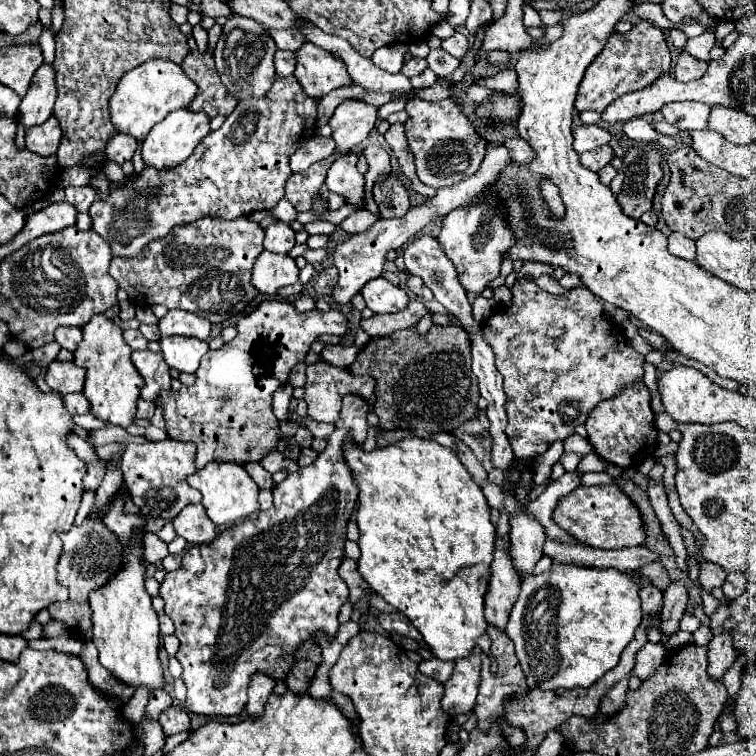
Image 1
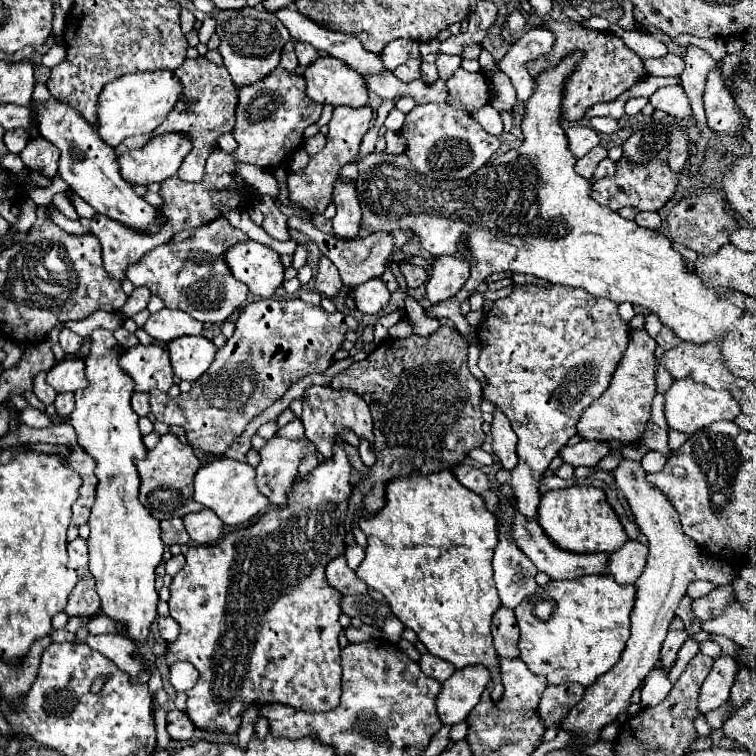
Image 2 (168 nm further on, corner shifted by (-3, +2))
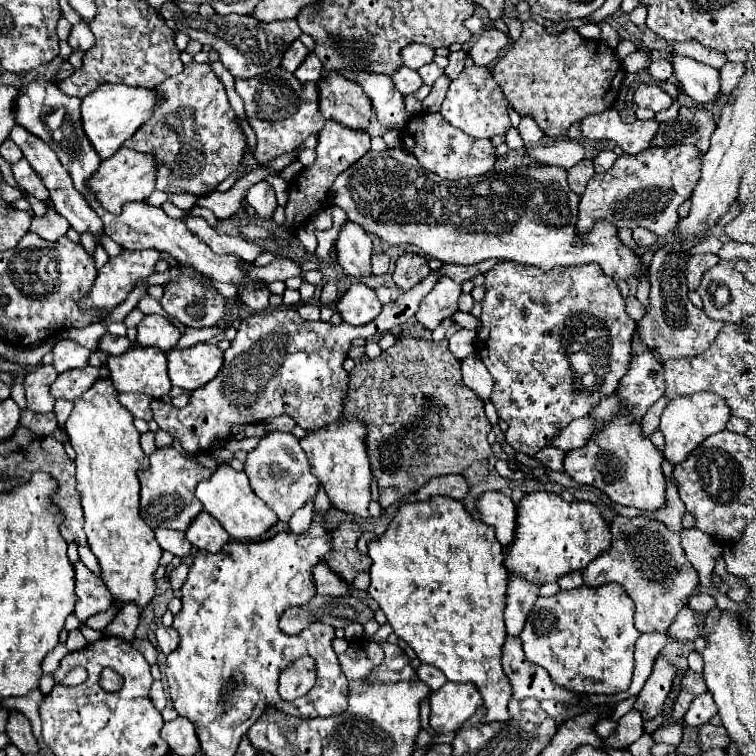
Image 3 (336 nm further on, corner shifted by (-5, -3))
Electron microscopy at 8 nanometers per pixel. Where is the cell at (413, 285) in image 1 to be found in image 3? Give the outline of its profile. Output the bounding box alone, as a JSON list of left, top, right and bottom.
[392,254,430,290]

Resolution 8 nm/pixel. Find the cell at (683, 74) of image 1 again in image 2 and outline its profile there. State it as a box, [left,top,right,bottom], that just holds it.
[644,53,684,77]

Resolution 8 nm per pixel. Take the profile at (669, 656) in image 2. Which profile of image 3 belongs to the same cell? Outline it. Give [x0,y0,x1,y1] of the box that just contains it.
[634,656,676,718]

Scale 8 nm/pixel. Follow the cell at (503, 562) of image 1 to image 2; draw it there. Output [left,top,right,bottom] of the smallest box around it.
[494,607,520,659]

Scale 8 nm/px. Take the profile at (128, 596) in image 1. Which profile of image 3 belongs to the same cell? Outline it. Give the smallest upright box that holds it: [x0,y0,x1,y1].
[64,378,162,610]

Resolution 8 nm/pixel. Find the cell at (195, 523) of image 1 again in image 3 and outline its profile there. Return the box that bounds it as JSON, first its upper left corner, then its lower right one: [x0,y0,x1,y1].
[186,512,230,552]

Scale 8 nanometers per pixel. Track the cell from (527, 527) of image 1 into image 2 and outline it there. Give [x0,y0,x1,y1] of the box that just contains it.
[478,285,628,519]

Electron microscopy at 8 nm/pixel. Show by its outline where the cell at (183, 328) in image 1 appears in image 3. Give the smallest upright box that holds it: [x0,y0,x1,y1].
[136,314,182,352]

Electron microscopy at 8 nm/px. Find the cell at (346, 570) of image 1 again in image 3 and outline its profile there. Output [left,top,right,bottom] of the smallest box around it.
[314,562,352,596]

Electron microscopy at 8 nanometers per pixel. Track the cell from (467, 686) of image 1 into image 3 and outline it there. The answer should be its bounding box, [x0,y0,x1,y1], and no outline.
[430,682,482,734]

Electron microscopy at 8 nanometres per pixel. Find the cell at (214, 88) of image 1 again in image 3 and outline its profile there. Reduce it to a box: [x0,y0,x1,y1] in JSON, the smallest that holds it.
[124,62,246,196]

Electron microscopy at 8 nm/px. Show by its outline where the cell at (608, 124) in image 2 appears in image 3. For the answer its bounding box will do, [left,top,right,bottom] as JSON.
[582,108,658,154]

